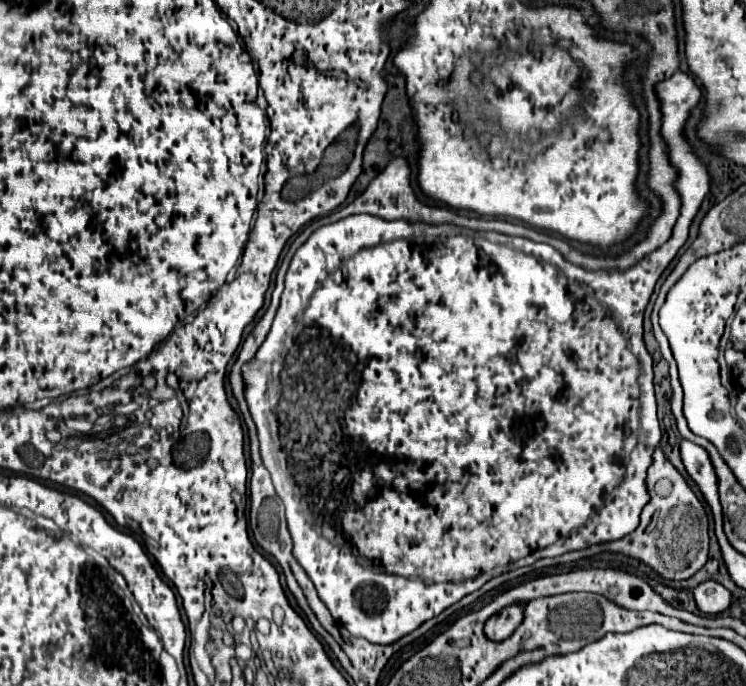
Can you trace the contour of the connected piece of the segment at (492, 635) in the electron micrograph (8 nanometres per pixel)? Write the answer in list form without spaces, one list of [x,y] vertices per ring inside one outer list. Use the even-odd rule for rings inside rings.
[[[518,603],[518,605],[510,605],[510,607],[502,609],[502,613],[492,615],[484,627],[486,637],[492,641],[508,639],[520,627],[520,623],[524,619],[524,607],[526,607],[526,603]]]

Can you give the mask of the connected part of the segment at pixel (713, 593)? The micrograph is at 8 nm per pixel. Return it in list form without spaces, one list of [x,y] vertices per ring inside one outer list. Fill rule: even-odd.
[[[708,579],[708,581],[702,581],[694,589],[694,599],[696,599],[696,605],[702,613],[716,615],[716,613],[722,613],[724,609],[728,609],[730,591],[722,583]]]

